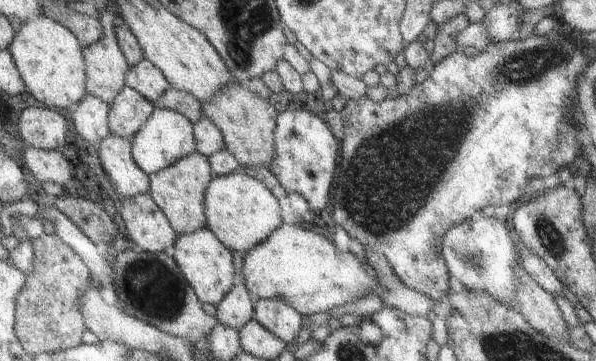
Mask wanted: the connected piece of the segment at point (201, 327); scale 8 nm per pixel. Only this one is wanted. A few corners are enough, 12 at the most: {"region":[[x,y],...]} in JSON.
{"region":[[165,251],[114,257],[118,304],[193,345],[218,323]]}

